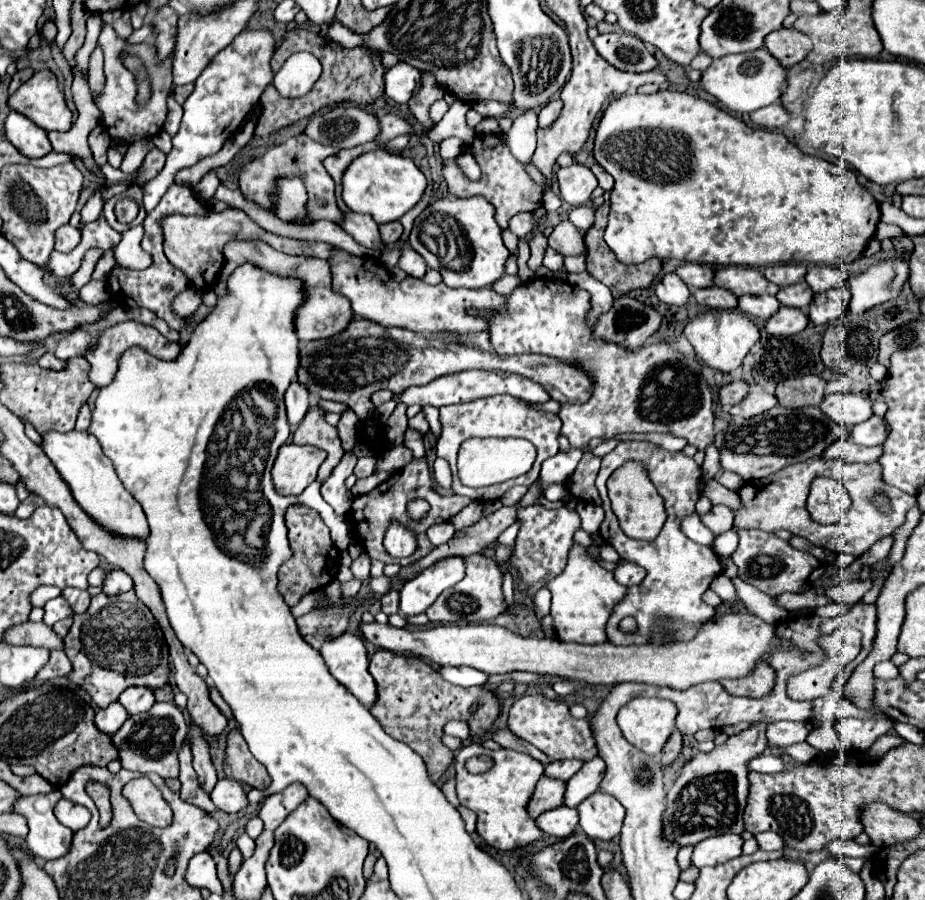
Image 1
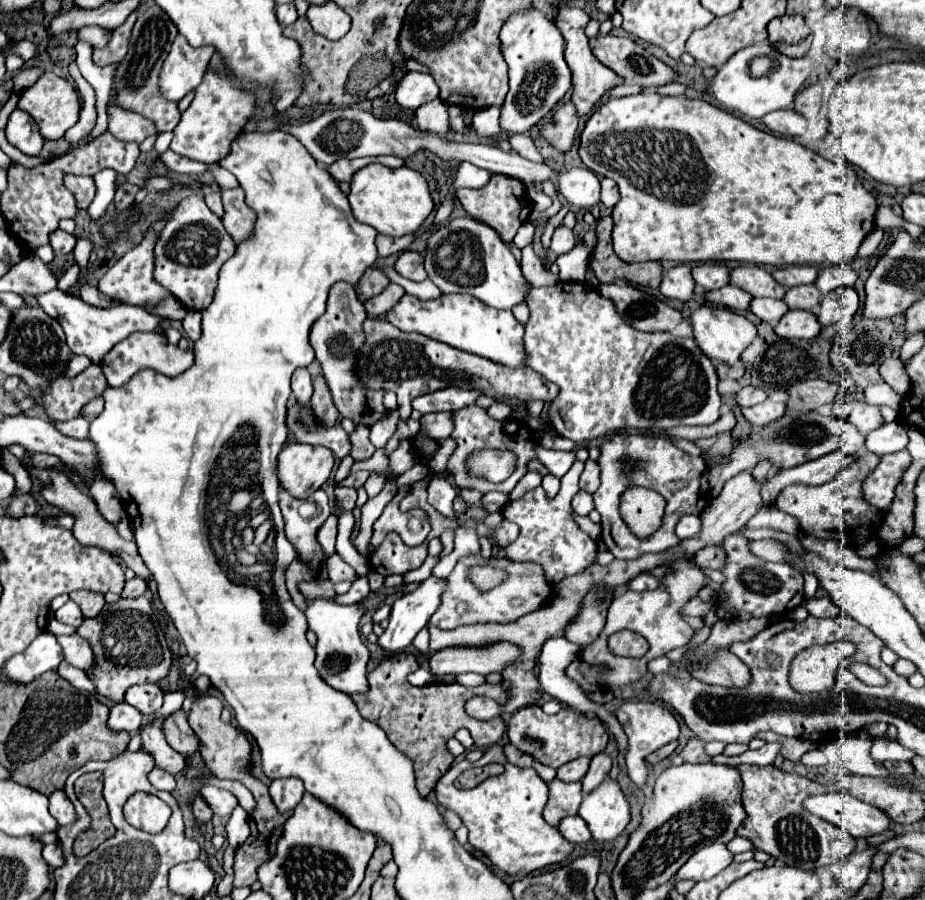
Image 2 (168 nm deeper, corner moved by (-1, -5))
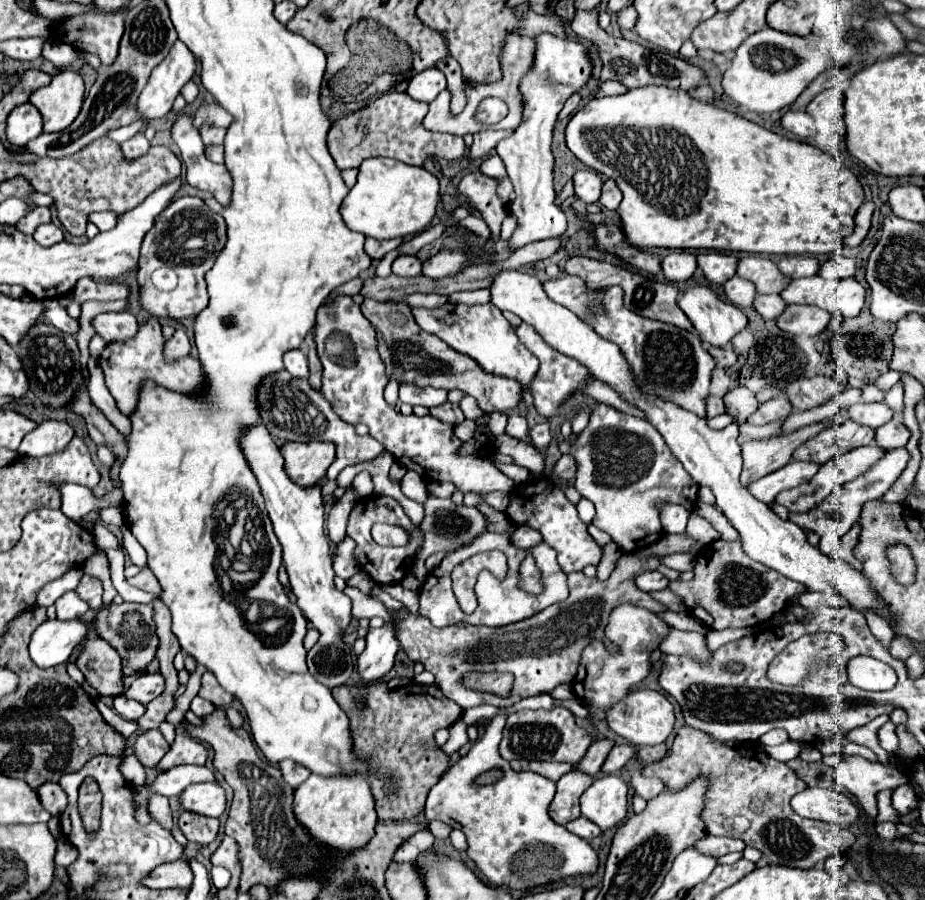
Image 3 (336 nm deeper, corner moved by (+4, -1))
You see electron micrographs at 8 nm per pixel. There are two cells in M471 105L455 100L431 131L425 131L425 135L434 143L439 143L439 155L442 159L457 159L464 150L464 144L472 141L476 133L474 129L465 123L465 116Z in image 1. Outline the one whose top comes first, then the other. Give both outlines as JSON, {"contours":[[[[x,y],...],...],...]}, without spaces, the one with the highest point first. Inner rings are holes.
{"contours":[[[[456,99],[444,118],[437,122],[434,129],[425,131],[425,135],[434,143],[439,143],[439,141],[448,137],[457,137],[463,140],[464,144],[469,143],[469,141],[472,141],[473,136],[477,134],[474,129],[468,127],[465,123],[465,116],[470,107],[470,104]]],[[[448,137],[439,141],[439,155],[442,159],[457,159],[464,150],[463,140],[457,137]]]]}

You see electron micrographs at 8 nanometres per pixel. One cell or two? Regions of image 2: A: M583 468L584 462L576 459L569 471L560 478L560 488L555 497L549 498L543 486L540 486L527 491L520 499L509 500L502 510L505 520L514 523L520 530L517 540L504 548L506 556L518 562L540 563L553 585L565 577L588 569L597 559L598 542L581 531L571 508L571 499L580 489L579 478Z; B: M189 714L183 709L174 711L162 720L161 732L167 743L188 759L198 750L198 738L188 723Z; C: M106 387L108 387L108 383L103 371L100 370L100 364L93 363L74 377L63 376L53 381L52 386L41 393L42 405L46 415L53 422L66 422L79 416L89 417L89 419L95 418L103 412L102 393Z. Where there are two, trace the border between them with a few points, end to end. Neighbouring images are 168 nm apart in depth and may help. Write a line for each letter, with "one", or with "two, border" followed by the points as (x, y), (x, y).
A: one
B: one
C: two, border (101, 396), (93, 397), (81, 409), (80, 415)

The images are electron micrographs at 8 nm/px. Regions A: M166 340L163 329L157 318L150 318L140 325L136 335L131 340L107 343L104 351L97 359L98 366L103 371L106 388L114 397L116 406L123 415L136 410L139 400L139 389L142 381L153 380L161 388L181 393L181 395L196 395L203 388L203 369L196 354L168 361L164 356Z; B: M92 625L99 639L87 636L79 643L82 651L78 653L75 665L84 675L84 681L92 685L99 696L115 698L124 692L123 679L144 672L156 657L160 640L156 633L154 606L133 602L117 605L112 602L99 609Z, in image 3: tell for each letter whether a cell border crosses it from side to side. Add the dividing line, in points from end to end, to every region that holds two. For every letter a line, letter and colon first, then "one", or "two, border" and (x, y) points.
A: one
B: two, border (99, 638), (105, 640), (119, 655), (122, 664), (120, 673), (123, 678)

